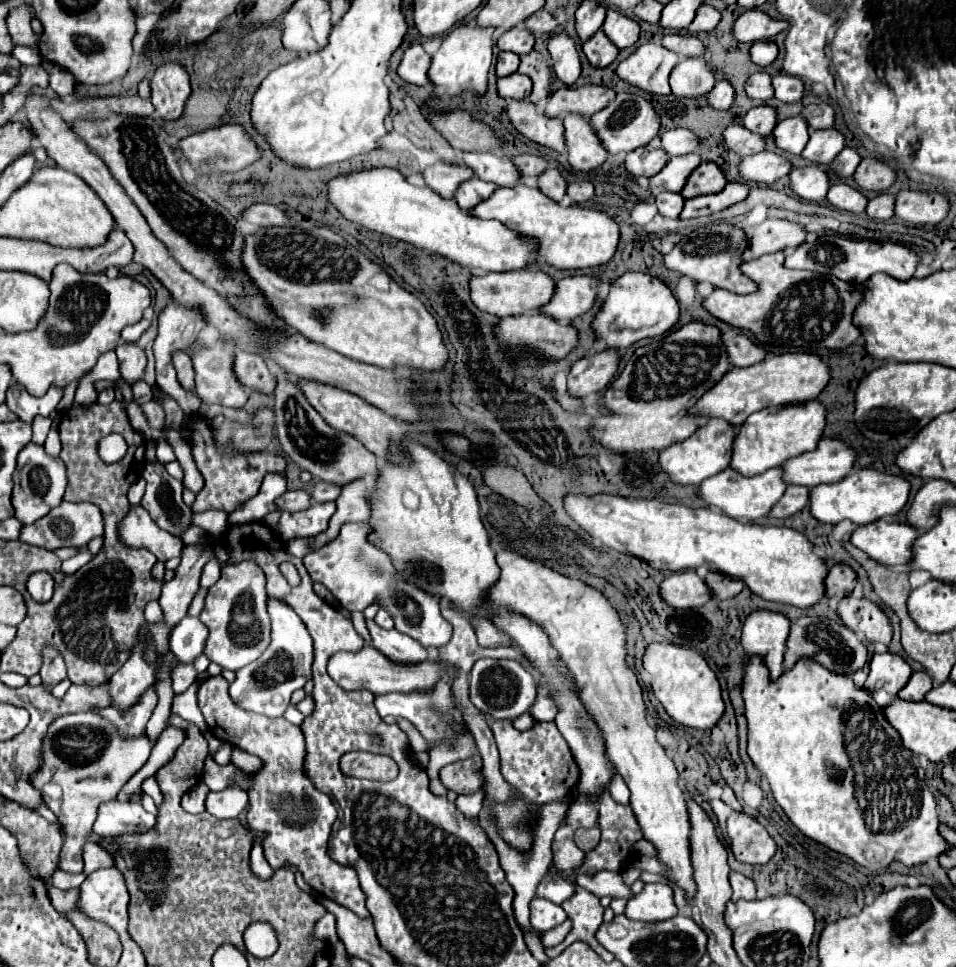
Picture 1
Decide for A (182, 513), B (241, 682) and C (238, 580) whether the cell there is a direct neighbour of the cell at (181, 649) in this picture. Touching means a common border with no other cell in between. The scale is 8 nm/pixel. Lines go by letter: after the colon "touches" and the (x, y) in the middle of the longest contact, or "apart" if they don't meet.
A: apart
B: apart
C: touches (208, 631)

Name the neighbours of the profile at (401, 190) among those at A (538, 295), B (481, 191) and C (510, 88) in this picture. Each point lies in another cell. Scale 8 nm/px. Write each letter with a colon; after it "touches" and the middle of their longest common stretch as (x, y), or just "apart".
A: touches (504, 271)
B: touches (459, 205)
C: apart

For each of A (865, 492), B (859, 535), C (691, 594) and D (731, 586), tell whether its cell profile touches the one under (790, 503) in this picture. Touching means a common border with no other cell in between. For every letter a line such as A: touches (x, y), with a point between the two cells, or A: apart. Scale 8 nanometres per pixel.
A: touches (808, 497)
B: apart
C: apart
D: apart

